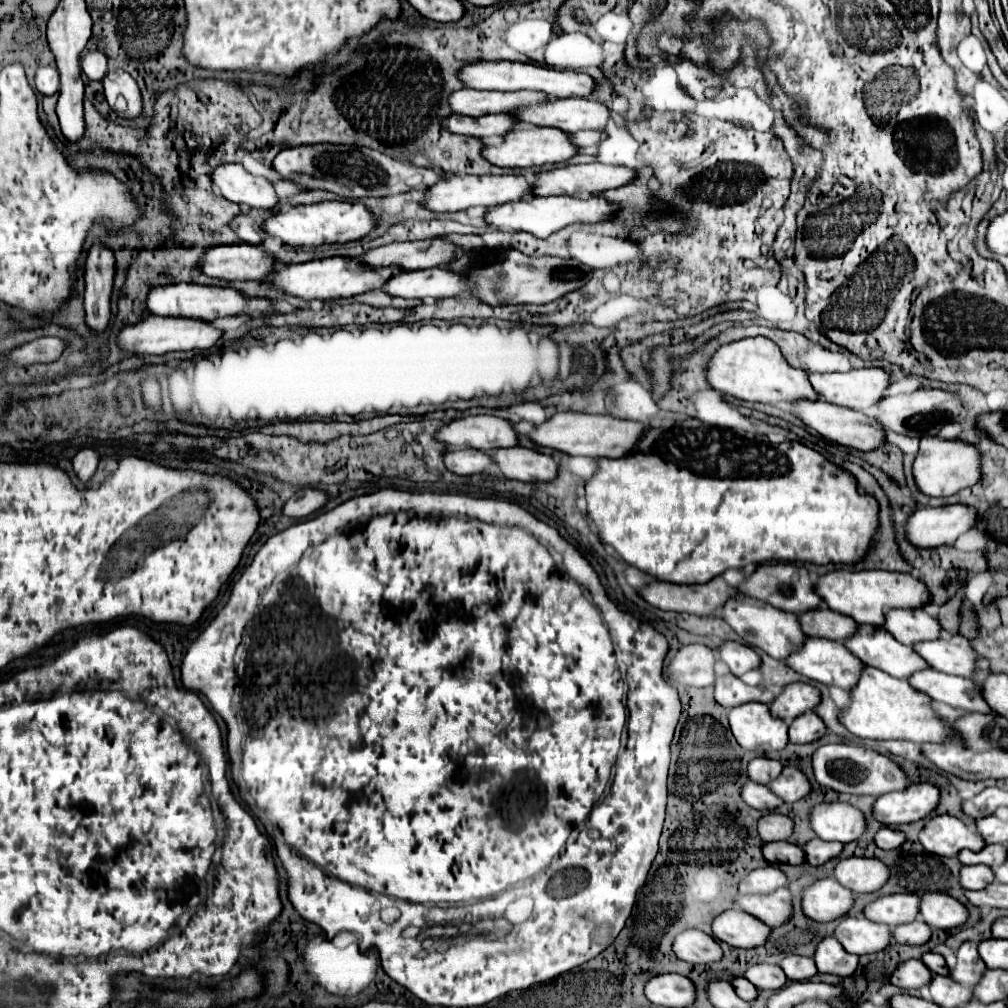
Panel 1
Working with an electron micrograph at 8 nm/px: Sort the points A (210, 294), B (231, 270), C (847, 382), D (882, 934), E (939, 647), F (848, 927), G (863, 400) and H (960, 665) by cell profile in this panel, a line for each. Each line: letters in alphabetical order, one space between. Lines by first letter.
A
B
C G
D F
E H

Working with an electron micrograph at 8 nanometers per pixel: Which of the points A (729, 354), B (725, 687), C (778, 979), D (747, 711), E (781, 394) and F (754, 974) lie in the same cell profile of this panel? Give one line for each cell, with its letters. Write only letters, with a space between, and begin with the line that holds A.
A E
B
C F
D

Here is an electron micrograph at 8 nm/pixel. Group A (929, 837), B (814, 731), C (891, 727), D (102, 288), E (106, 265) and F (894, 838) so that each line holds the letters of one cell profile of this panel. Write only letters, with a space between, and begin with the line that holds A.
A
B
C
D E
F

